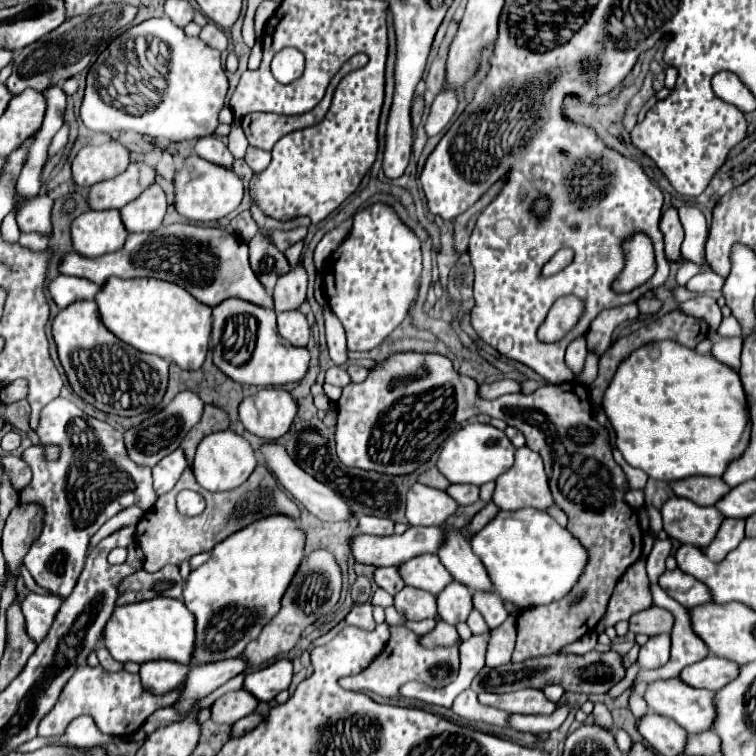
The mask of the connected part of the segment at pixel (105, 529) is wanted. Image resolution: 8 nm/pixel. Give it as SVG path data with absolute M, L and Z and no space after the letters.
M136 505L130 506L120 511L114 517L106 521L102 527L91 537L89 543L89 550L96 547L96 545L106 536L114 533L125 526L136 526L140 519L144 516L144 512Z

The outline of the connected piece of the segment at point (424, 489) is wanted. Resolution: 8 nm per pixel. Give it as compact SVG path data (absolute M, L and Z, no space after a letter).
M414 483L408 487L408 501L406 501L406 519L412 527L440 527L446 519L456 511L456 503L448 499L446 491Z

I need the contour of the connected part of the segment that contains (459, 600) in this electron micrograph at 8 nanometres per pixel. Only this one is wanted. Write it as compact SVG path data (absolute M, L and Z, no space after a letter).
M452 581L436 597L436 605L442 619L450 625L456 625L458 621L466 621L468 611L472 611L472 591L462 583Z

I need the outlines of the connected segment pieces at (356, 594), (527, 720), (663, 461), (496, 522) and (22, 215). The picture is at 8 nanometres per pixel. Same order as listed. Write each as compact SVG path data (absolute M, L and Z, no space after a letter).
M358 577L356 583L352 585L352 591L350 593L352 593L354 603L366 603L372 597L372 583L370 583L370 579Z
M562 707L556 709L552 715L512 715L510 725L518 731L528 731L528 733L542 733L542 731L554 731L558 729L566 717L570 715L570 709Z
M660 341L660 343L654 343L654 345L660 345L660 347L650 347L648 345L642 345L638 347L636 351L632 351L624 363L618 365L608 389L604 391L604 399L602 399L602 409L606 413L606 417L610 419L610 425L616 433L616 447L620 449L620 453L624 455L624 459L632 465L632 467L638 467L642 469L648 477L652 479L658 479L658 481L678 481L678 479L686 479L686 477L692 477L692 475L710 475L710 477L720 477L728 463L734 459L734 457L740 457L740 439L742 439L742 433L748 425L748 403L746 403L746 395L742 391L742 383L740 383L740 377L734 369L730 367L724 367L724 363L718 363L712 355L700 355L696 353L694 349L688 349L680 343L672 343L672 341Z
M534 507L498 511L488 525L472 535L470 545L484 563L494 593L520 609L546 605L564 597L588 561L588 553L576 543L576 537L568 529L562 529L546 511Z
M16 195L14 209L16 209L16 221L22 233L40 233L46 237L52 237L52 205L54 199L48 195L36 195L30 199L22 199Z

